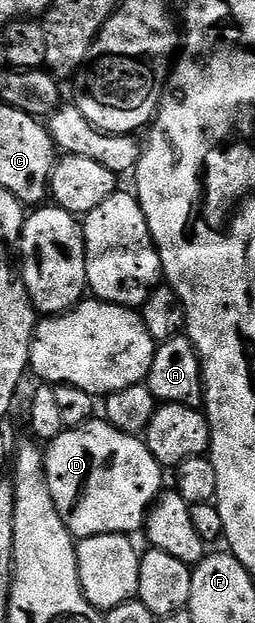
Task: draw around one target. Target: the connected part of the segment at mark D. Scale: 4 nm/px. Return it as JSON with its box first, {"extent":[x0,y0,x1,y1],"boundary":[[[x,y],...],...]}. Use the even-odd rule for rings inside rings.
{"extent":[43,419,165,539],"boundary":[[[92,419],[84,425],[78,425],[76,429],[64,429],[61,435],[57,435],[57,439],[46,446],[43,462],[47,482],[61,519],[76,539],[110,533],[135,535],[138,529],[140,532],[146,526],[152,505],[165,489],[164,466],[153,459],[146,440],[140,439],[134,433],[117,431],[117,427],[113,427],[105,419]]]}

